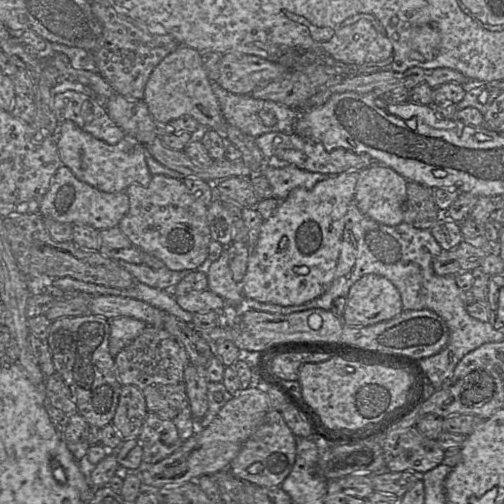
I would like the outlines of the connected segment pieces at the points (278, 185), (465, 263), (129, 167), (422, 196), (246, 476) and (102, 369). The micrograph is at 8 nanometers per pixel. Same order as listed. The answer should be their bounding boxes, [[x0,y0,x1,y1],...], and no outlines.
[[263,160,329,201],[432,240,496,276],[57,120,152,193],[403,181,441,230],[228,409,296,487],[47,314,123,428]]

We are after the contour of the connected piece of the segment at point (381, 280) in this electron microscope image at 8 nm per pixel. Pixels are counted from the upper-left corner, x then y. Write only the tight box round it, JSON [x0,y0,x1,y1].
[341,274,402,327]

